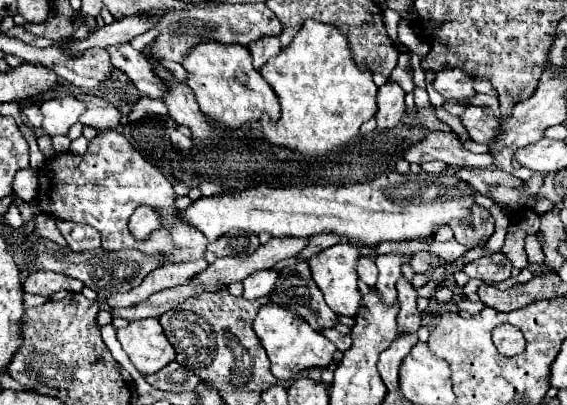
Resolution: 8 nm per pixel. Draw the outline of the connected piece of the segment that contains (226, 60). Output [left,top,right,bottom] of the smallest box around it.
[180,41,280,129]

